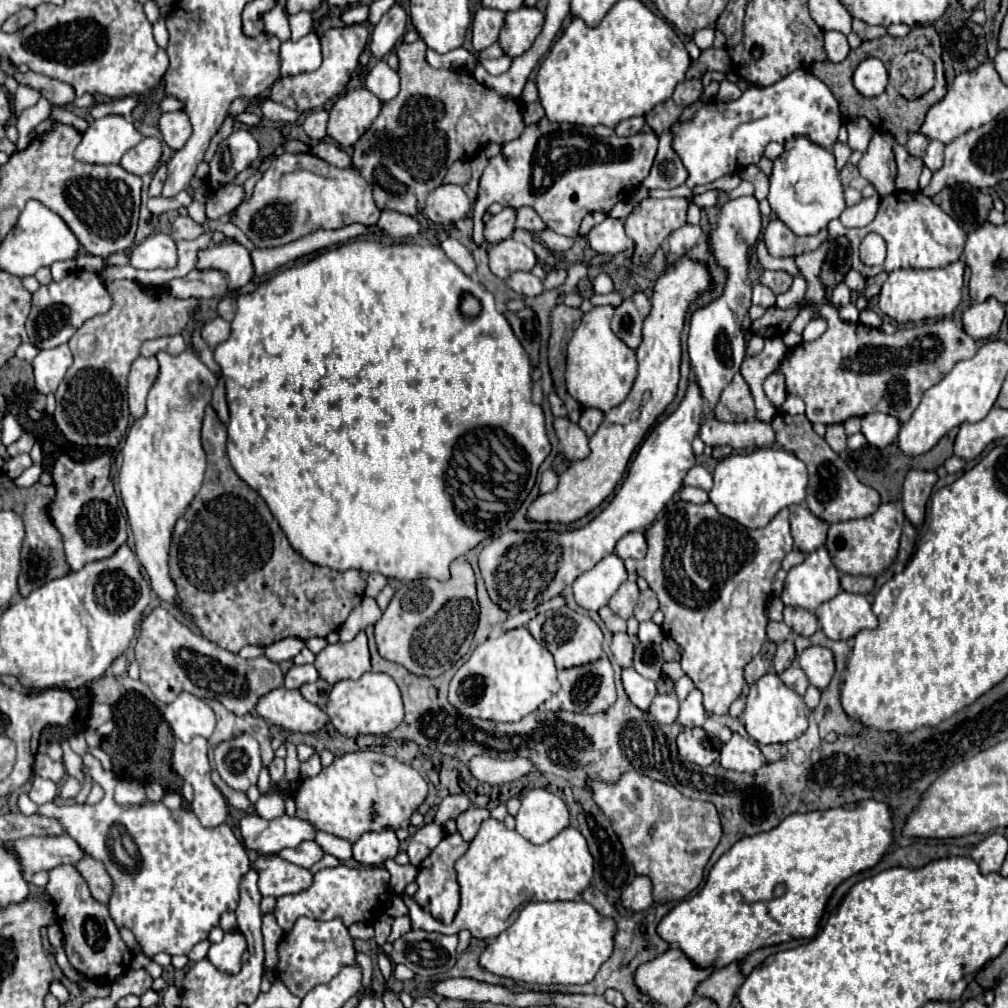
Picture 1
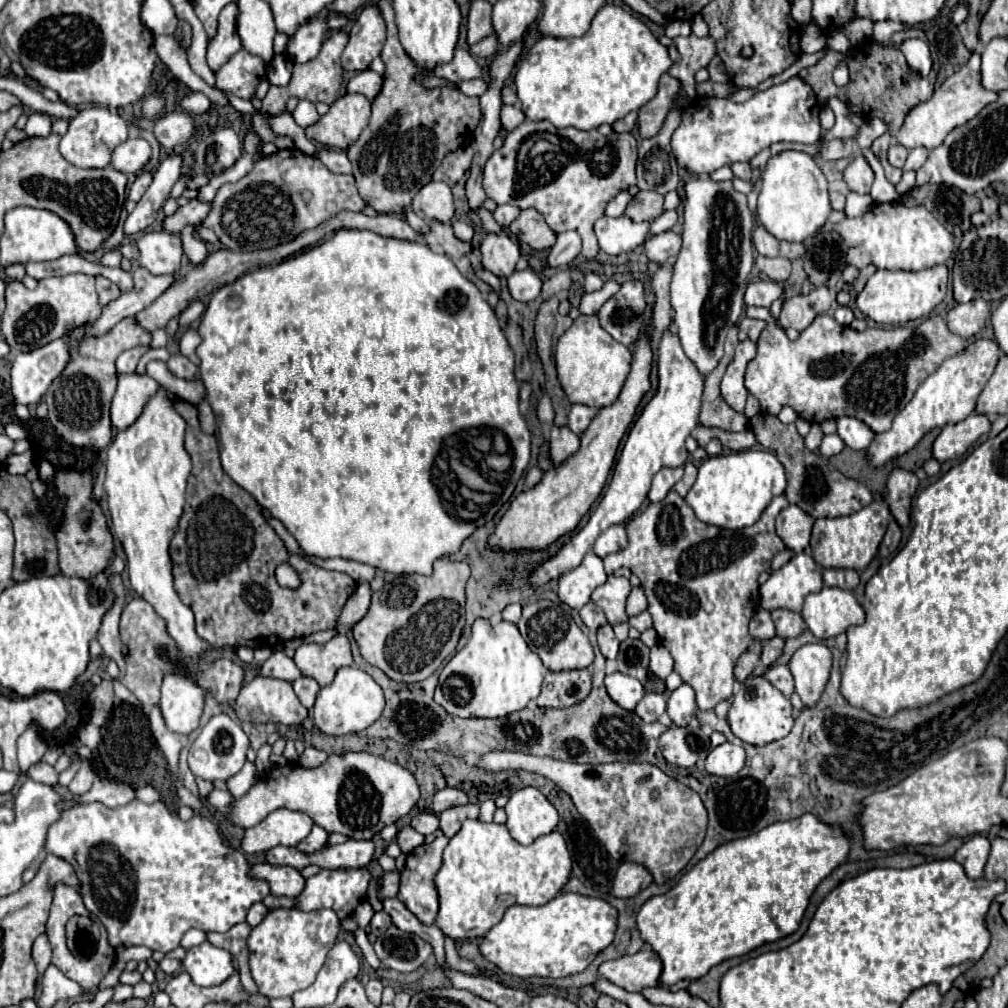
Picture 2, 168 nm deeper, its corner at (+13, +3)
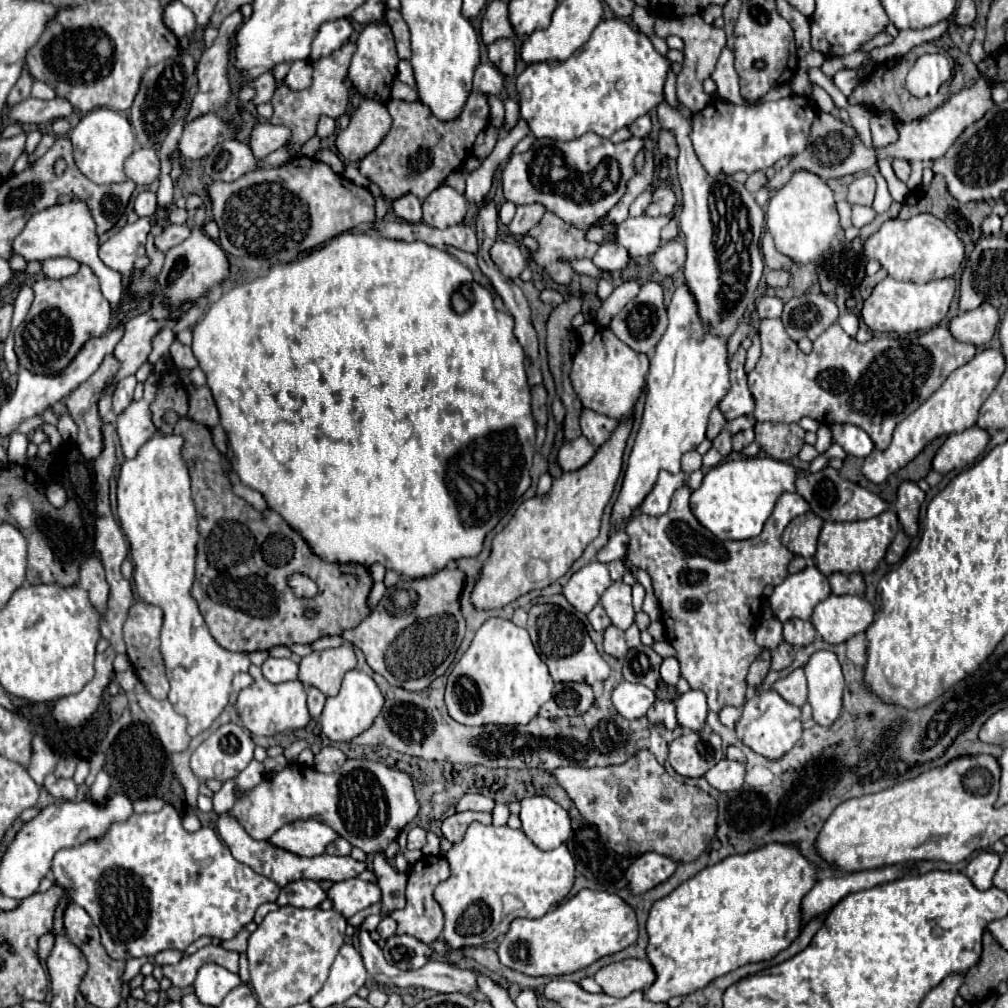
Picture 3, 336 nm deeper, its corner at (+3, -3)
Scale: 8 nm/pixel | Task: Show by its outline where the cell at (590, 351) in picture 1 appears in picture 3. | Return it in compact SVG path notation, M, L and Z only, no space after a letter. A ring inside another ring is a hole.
M603 329L597 331L589 343L583 343L579 347L579 351L573 357L569 377L583 407L607 417L621 419L633 413L633 407L643 391L647 371L649 371L647 355L633 351L623 341L619 341L609 329Z

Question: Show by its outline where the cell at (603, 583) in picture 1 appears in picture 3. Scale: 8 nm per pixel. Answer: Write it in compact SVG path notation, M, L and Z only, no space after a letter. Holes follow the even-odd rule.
M591 561L569 579L569 583L563 587L563 595L577 611L589 613L611 583L613 581L609 577L607 565Z

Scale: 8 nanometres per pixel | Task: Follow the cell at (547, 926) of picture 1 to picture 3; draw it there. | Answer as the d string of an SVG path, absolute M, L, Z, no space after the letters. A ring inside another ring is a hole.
M583 889L539 919L515 919L499 939L497 955L509 969L531 977L561 977L581 971L601 957L637 941L635 911L617 895Z

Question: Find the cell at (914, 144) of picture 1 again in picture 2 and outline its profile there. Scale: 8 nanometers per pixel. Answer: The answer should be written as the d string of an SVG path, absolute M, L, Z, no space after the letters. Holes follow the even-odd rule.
M893 141L891 143L891 147L889 147L889 163L893 165L893 167L903 167L903 163L905 163L905 159L907 159L907 149L903 147L903 145L897 145L897 141Z

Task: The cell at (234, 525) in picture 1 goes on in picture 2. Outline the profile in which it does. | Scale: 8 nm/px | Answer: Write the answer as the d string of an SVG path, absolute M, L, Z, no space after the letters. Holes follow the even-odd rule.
M177 399L173 407L187 423L185 449L191 457L193 469L187 479L185 513L179 521L179 529L177 529L175 537L171 541L171 559L173 559L175 591L181 597L181 601L187 607L191 607L195 613L197 635L201 639L209 641L213 647L247 645L247 647L255 649L255 647L273 647L287 639L307 637L307 635L323 631L323 629L333 629L337 625L339 613L341 613L347 597L355 591L357 583L345 573L327 571L327 569L311 565L309 561L305 561L299 555L289 555L285 551L285 545L279 539L279 535L269 527L269 523L261 515L259 503L223 471L221 461L219 461L217 439L199 429L195 405ZM283 561L287 561L291 567L295 567L301 573L303 585L295 591L283 589L275 581L275 567Z

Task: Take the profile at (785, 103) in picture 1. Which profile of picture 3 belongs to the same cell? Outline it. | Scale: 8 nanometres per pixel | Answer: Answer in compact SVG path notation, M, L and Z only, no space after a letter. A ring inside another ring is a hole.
M791 95L777 101L765 101L757 107L733 105L725 99L713 99L703 113L693 115L691 143L709 175L737 171L765 171L781 157L803 153L817 117L815 103L805 95Z

